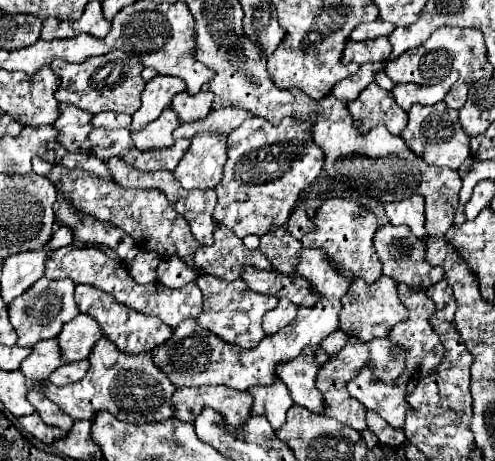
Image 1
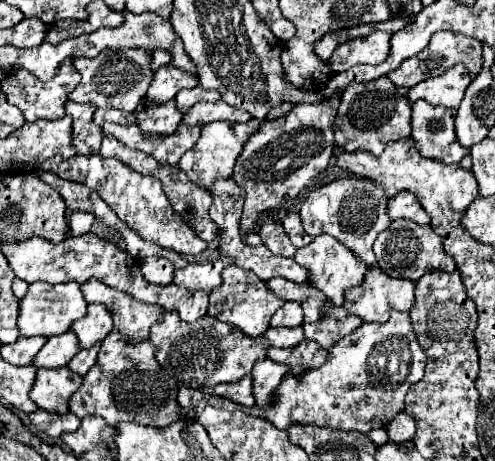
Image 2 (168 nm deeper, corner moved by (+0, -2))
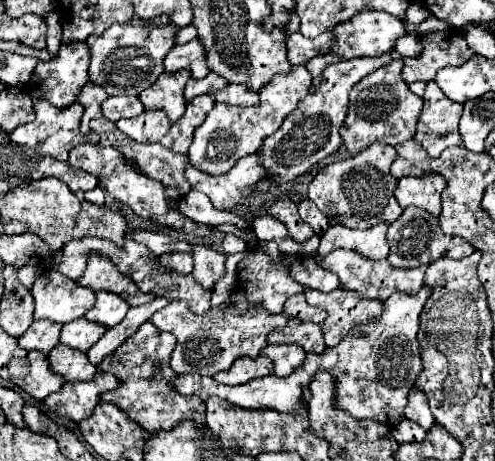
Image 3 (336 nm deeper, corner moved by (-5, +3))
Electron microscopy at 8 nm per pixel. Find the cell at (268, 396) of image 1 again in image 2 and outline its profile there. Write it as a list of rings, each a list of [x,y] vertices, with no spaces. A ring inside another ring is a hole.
[[[268,357],[256,361],[256,365],[252,369],[256,405],[260,405],[260,407],[268,405],[266,401],[270,399],[272,391],[280,385],[280,381],[284,379],[286,373],[288,373],[288,367],[284,363],[272,363],[272,359],[268,359]]]

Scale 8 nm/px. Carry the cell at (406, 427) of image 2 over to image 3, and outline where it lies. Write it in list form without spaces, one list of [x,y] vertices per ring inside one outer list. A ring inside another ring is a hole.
[[[411,388],[411,392],[409,392],[409,404],[405,408],[405,418],[417,422],[423,430],[429,430],[435,422],[425,394],[421,394],[421,390],[417,390],[417,388]]]

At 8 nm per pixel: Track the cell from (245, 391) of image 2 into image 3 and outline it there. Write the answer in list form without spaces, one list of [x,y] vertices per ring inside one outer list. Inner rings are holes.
[[[263,356],[259,358],[239,358],[229,370],[221,372],[215,376],[217,382],[221,384],[229,384],[229,386],[239,386],[245,384],[253,378],[261,378],[271,374],[271,362]]]

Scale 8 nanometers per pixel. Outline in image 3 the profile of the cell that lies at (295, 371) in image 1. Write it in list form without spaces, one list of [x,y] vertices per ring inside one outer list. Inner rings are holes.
[[[289,320],[285,330],[273,330],[267,342],[269,344],[297,344],[305,352],[315,352],[315,354],[321,354],[327,348],[323,342],[319,324],[297,322],[297,320]]]

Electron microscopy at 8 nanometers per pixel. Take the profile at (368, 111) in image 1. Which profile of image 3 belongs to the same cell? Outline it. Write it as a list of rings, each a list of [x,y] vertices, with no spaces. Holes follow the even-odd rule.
[[[397,58],[381,66],[373,74],[367,74],[361,82],[357,82],[357,86],[353,86],[349,94],[349,112],[341,126],[341,138],[349,154],[359,154],[373,142],[385,142],[389,146],[397,146],[415,136],[423,100],[415,96],[403,82],[401,68],[403,62]]]

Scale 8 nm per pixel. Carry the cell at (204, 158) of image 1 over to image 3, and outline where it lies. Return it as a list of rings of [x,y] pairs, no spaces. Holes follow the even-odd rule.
[[[293,66],[287,76],[275,76],[263,90],[261,90],[261,104],[255,108],[237,108],[237,106],[225,106],[215,104],[213,110],[207,114],[205,122],[195,130],[193,144],[189,148],[189,162],[193,168],[205,172],[205,174],[225,174],[229,168],[235,166],[235,162],[247,154],[253,154],[257,146],[273,134],[287,114],[291,114],[297,104],[305,98],[311,86],[311,74],[305,66]]]

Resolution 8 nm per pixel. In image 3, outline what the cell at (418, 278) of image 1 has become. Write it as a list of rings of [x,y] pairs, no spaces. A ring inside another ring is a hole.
[[[413,206],[405,208],[403,214],[389,226],[387,242],[391,248],[387,260],[391,262],[391,266],[397,266],[397,268],[417,268],[421,264],[431,264],[433,260],[443,258],[443,256],[461,260],[461,258],[467,258],[469,254],[473,254],[471,244],[467,244],[461,236],[447,236],[445,232],[441,232],[435,216],[427,214],[425,210],[413,208]]]

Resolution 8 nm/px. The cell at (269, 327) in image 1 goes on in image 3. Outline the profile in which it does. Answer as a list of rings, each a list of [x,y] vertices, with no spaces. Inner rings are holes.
[[[297,294],[297,296],[287,298],[283,312],[285,312],[289,318],[301,320],[301,322],[317,322],[317,324],[323,322],[325,316],[327,316],[321,308],[309,306],[309,304],[305,302],[305,296],[303,296],[303,294]]]

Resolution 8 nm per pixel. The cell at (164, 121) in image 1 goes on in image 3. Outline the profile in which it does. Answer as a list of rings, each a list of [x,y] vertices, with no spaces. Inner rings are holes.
[[[189,70],[175,74],[161,74],[157,82],[139,94],[145,110],[163,110],[171,122],[177,122],[185,114],[183,88],[189,80]]]

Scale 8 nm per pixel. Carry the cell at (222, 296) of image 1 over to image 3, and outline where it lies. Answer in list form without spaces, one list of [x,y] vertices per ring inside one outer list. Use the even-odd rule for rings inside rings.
[[[259,248],[249,252],[239,264],[239,288],[245,290],[249,306],[261,306],[269,314],[283,312],[289,296],[301,294],[303,286],[293,282],[289,270],[273,266]]]

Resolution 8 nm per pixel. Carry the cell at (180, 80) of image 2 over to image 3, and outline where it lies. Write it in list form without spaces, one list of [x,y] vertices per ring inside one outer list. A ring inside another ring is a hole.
[[[193,38],[189,44],[173,46],[171,52],[165,56],[163,66],[165,66],[165,74],[175,74],[179,70],[189,70],[193,78],[205,78],[209,74],[203,46],[197,38]]]

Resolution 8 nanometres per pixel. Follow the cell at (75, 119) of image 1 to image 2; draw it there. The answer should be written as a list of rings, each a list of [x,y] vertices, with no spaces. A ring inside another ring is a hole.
[[[66,103],[66,113],[74,119],[74,131],[72,131],[72,143],[76,145],[76,151],[80,155],[96,155],[100,149],[102,131],[92,121],[92,113],[96,111],[96,105],[92,103]]]

